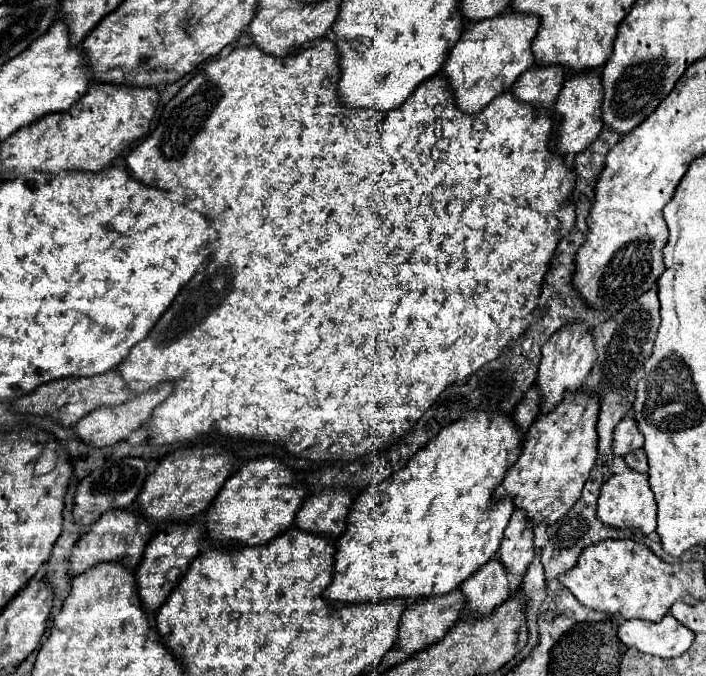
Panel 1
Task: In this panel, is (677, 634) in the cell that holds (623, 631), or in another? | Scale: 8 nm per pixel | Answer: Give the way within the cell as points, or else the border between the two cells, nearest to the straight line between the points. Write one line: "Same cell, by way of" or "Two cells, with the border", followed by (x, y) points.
Same cell, by way of (633, 632), (669, 640)

